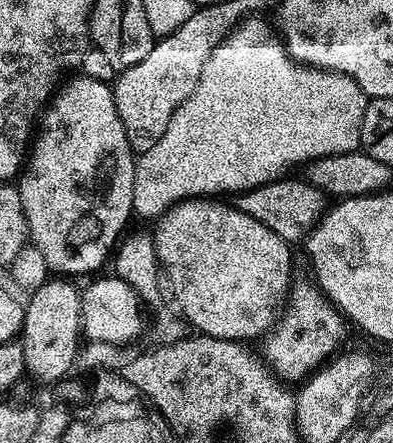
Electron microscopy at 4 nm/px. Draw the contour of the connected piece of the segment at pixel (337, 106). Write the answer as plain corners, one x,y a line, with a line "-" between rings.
251,16
240,21
231,30
226,38
219,45
211,49
211,55
205,60
205,66
201,68
201,76
197,80
197,88
183,103
173,112
169,120
169,128
165,128
165,136
149,148
149,152
138,155
135,159
135,175
133,176
133,211
143,218
157,220
170,206
176,202
184,202
187,198
202,198
204,196
227,196
236,192
252,190
258,186
264,186
277,179
290,175
294,166
306,167
319,158
333,156
334,154
353,154
360,149
361,124
365,116
365,107
369,101
363,89
355,83
349,76
338,74
336,70
319,70
316,66
306,66
302,62
296,61
288,53
286,45
281,41
280,35
275,34
262,22
261,19

